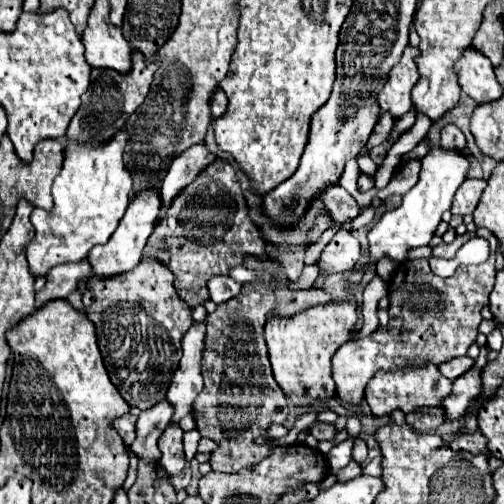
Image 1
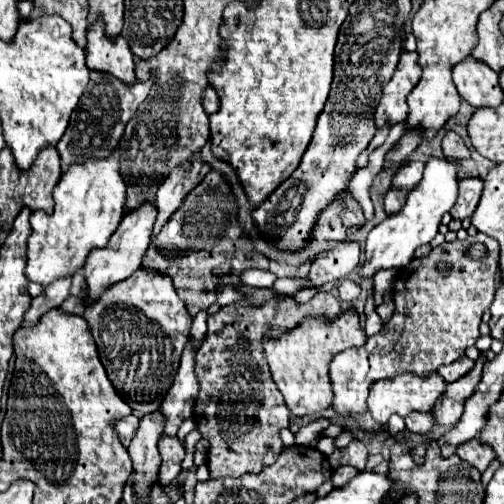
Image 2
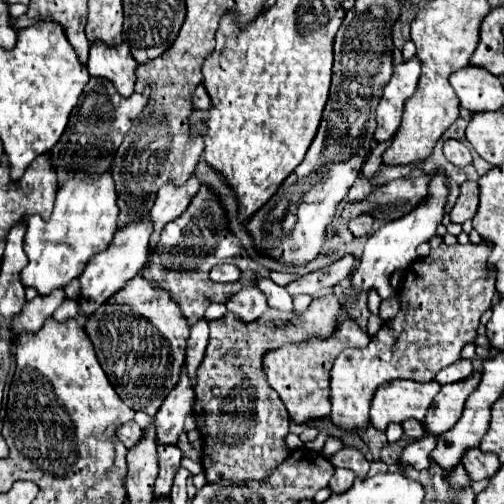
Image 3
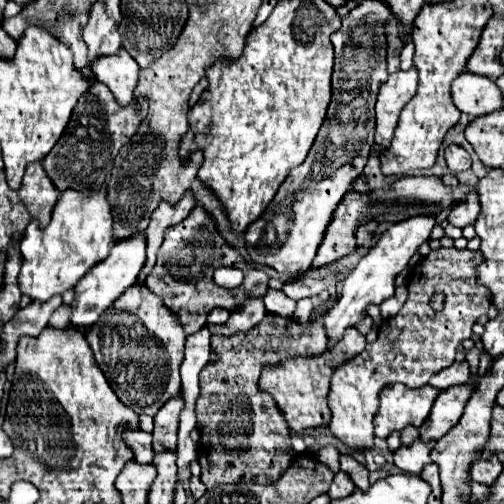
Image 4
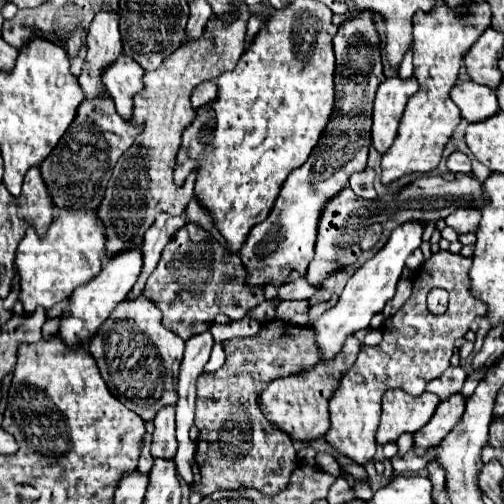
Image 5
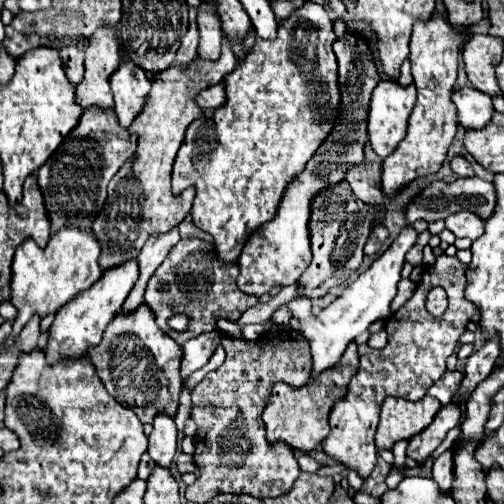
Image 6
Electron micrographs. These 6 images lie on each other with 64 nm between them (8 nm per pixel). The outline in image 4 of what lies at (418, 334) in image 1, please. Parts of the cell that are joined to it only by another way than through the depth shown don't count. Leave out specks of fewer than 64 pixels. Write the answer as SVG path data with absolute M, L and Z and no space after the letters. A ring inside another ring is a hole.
M438 248L438 250L430 252L430 256L426 256L412 270L410 280L408 280L410 296L408 296L406 304L402 306L402 310L394 318L384 320L380 324L376 342L366 344L366 348L356 358L352 358L350 362L346 362L334 370L332 388L330 388L330 396L328 396L328 404L332 410L332 420L330 420L328 428L330 428L332 436L340 438L352 450L372 448L372 444L374 444L374 424L372 422L374 422L374 416L378 412L378 394L386 386L396 384L396 382L406 384L408 388L422 388L428 384L432 374L448 368L454 362L456 350L462 346L462 340L470 338L472 326L490 308L488 290L476 282L476 268L480 262L482 262L480 252L468 252L468 250L456 250L456 248ZM436 292L442 292L446 296L442 312L434 312L430 306L430 298Z

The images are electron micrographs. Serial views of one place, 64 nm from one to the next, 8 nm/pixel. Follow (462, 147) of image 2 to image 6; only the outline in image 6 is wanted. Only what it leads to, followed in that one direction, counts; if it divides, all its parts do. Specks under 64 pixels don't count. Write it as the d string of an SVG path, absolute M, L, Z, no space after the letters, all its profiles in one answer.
M456 156L456 158L450 162L450 166L452 166L454 174L456 174L456 176L460 176L460 178L470 178L470 176L474 176L472 166L470 166L470 164L468 164L468 160L466 160L466 158L462 158L462 156Z

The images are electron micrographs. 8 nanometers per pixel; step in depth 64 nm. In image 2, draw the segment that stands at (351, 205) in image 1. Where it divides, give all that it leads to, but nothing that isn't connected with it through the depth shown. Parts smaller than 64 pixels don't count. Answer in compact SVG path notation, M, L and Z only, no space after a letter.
M342 194L340 198L344 198L346 204L348 204L348 210L342 214L344 226L346 226L346 228L350 228L350 226L364 226L364 224L366 224L366 218L364 218L364 214L362 214L360 204L358 204L350 194Z

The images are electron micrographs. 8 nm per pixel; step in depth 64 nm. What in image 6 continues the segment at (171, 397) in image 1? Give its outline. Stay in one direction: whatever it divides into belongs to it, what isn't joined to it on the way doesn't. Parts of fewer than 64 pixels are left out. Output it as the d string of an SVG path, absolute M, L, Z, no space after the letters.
M162 414L156 416L152 434L148 436L148 454L156 462L156 466L170 468L176 456L176 424L174 418Z

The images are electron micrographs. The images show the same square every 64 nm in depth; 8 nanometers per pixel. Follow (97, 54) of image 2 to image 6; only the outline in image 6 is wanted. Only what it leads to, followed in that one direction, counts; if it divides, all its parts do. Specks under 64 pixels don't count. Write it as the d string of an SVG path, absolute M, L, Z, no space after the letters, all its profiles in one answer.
M122 62L120 68L110 76L110 86L114 92L114 112L118 122L122 128L128 128L146 104L150 80L134 62Z

